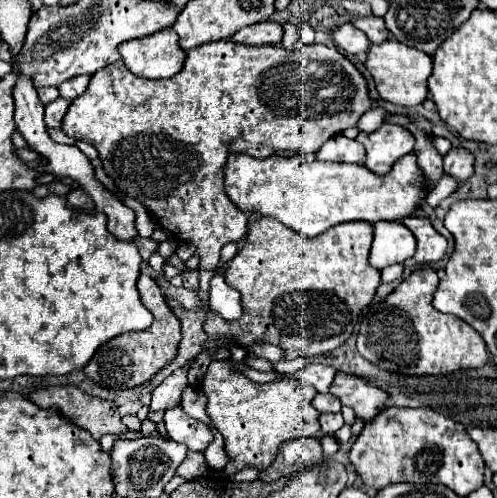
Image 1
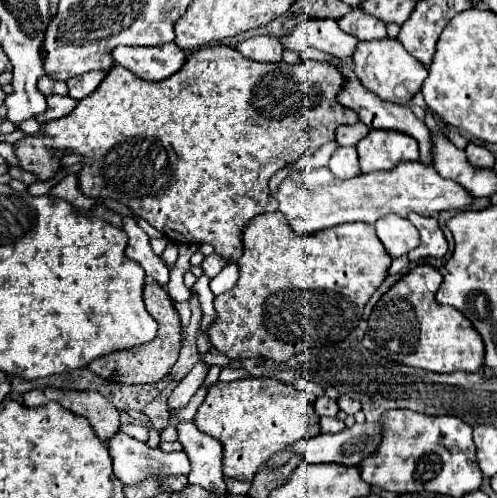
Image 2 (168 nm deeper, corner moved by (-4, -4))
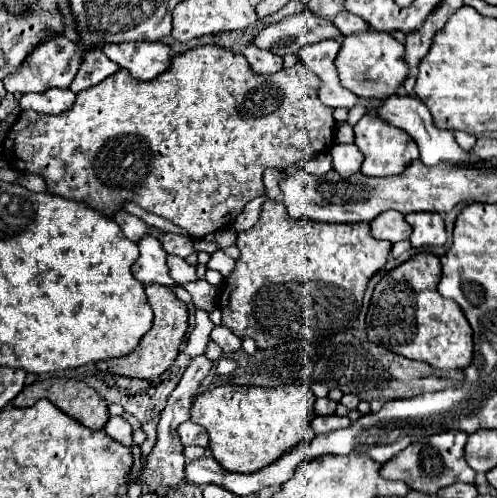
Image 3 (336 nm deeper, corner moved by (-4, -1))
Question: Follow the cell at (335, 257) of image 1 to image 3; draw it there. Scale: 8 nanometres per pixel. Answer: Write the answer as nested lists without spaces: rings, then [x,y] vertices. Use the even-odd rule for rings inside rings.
[[[266,200],[258,222],[238,234],[236,246],[240,248],[240,258],[236,268],[226,278],[218,306],[222,310],[222,324],[236,332],[240,338],[252,338],[258,348],[266,350],[294,338],[304,338],[308,334],[338,334],[354,326],[354,318],[360,314],[362,296],[360,288],[368,286],[370,278],[386,266],[392,244],[386,240],[376,240],[370,234],[366,222],[358,224],[324,224],[312,220],[290,220],[286,206],[276,200]]]

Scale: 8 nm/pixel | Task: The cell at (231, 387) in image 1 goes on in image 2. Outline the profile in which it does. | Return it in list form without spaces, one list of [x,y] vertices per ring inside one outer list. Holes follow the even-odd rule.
[[[238,379],[232,383],[216,381],[200,405],[194,423],[200,431],[218,439],[224,447],[222,471],[240,481],[252,481],[260,465],[286,445],[306,437],[318,435],[318,417],[314,411],[316,397],[308,391],[298,391],[292,385],[276,379]]]

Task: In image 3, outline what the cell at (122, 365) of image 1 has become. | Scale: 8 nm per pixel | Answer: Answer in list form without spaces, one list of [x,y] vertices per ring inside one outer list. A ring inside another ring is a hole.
[[[146,286],[146,296],[148,296],[148,302],[154,310],[152,330],[142,338],[142,342],[138,344],[138,350],[134,350],[126,356],[120,356],[120,358],[100,360],[100,362],[96,362],[98,370],[128,376],[128,378],[158,378],[176,360],[176,356],[180,352],[182,338],[188,330],[188,308],[182,300],[178,300],[174,296],[174,292],[168,286]]]

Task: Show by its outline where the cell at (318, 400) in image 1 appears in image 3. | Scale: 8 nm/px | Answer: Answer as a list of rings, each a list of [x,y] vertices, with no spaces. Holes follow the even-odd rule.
[[[318,398],[314,410],[316,410],[316,414],[320,414],[320,416],[330,416],[330,414],[336,412],[336,402],[330,400],[330,398]]]

